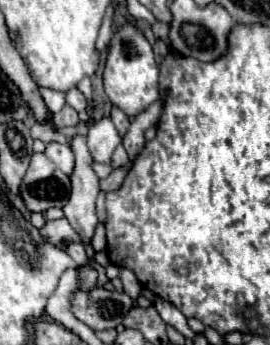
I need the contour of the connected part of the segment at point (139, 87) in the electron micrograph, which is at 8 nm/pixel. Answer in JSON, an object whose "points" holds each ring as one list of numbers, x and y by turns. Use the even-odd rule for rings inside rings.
{"points":[[125,24,121,30,113,34,109,42,107,64,103,70,103,82,113,106,121,108,127,116,141,114,149,104,153,104,159,98,159,68,153,58,151,44,135,26]]}

